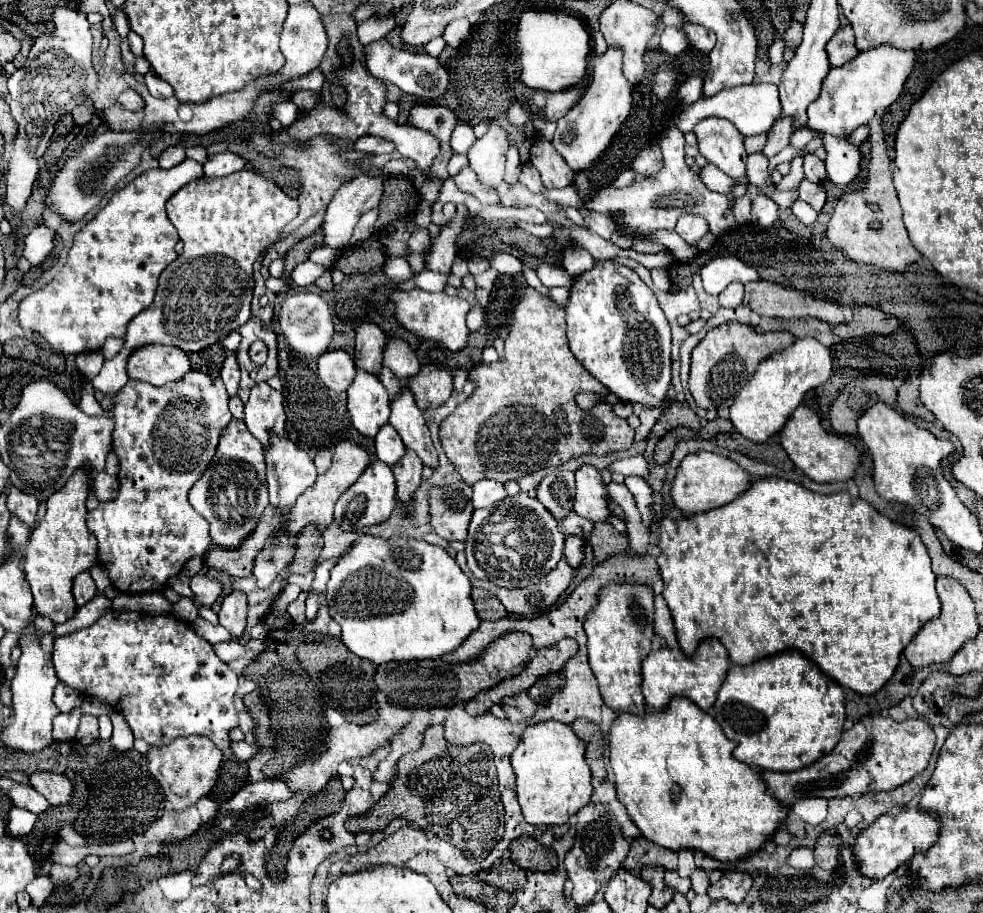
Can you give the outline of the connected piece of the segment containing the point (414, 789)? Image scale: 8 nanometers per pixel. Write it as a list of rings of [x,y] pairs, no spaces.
[[[430,726],[424,732],[422,746],[398,760],[396,778],[390,784],[390,790],[370,808],[370,812],[350,818],[346,828],[354,834],[364,830],[378,832],[394,818],[402,816],[454,844],[470,862],[480,862],[504,832],[502,810],[490,748],[486,744],[472,744],[466,748],[452,746],[444,740],[442,726]]]

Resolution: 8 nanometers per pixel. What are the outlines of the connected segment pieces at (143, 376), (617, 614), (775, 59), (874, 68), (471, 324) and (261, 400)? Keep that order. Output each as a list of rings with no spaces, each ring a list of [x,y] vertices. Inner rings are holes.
[[[146,344],[128,356],[126,372],[134,380],[164,386],[172,380],[182,380],[190,370],[190,360],[184,350],[164,344]]]
[[[608,582],[596,596],[596,606],[584,618],[584,632],[588,636],[588,662],[600,684],[600,694],[614,712],[626,710],[632,714],[644,714],[646,702],[640,692],[640,664],[650,652],[650,642],[654,636],[654,592],[648,584],[640,582]]]
[[[778,33],[775,34],[775,39],[768,50],[769,61],[772,65],[780,65],[783,61],[784,38]]]
[[[890,44],[860,52],[854,60],[840,68],[832,68],[822,84],[822,94],[808,106],[808,128],[830,136],[848,136],[852,130],[868,124],[876,110],[884,104],[896,102],[902,86],[912,72],[914,52],[898,50]]]
[[[480,304],[472,306],[468,316],[466,316],[466,324],[470,330],[480,330],[486,327],[486,320],[484,320],[484,308]]]
[[[260,382],[250,390],[250,400],[244,406],[244,422],[252,436],[256,436],[264,446],[268,446],[268,430],[284,434],[286,412],[284,396],[274,390],[268,382]]]

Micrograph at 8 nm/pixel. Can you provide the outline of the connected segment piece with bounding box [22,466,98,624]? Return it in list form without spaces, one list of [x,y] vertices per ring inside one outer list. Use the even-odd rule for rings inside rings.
[[[88,466],[78,468],[70,480],[48,498],[46,516],[30,534],[24,548],[22,570],[32,588],[34,606],[38,612],[52,618],[52,622],[66,622],[76,612],[76,602],[72,596],[72,580],[82,570],[90,570],[98,564],[98,540],[86,526],[86,498],[90,490],[92,470]]]

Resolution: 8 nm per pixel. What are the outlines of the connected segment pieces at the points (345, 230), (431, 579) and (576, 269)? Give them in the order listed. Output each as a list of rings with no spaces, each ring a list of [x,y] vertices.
[[[360,172],[358,176],[354,176],[350,182],[346,182],[332,198],[328,210],[326,210],[326,218],[324,218],[324,242],[326,246],[330,248],[346,248],[350,244],[350,238],[352,238],[352,232],[354,232],[354,226],[358,224],[360,216],[372,208],[376,208],[380,204],[380,198],[382,198],[382,192],[384,192],[384,178],[380,174],[374,174],[374,172]]]
[[[362,534],[330,570],[326,594],[330,616],[342,626],[342,644],[360,658],[366,658],[374,664],[384,664],[396,660],[438,658],[452,652],[452,648],[458,648],[468,634],[480,626],[470,590],[470,580],[444,548],[424,540],[384,540],[380,536]]]
[[[568,246],[562,254],[562,266],[570,276],[578,276],[580,272],[590,270],[592,264],[594,264],[594,258],[590,256],[588,250],[580,246]]]

